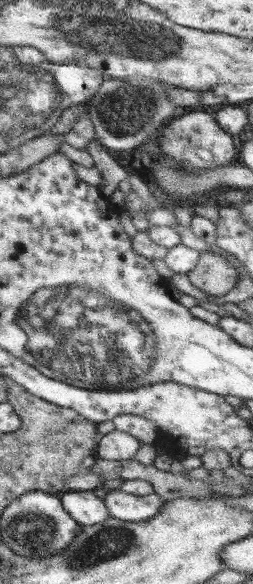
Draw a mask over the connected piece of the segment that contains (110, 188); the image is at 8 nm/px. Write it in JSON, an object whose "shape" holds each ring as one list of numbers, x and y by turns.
{"shape":[[99,138,93,140,88,152,94,158,96,166,105,180,106,185,101,190,108,199,111,199,111,196,120,190,119,184,129,181,132,175,117,162,118,158,114,152,101,147]]}

